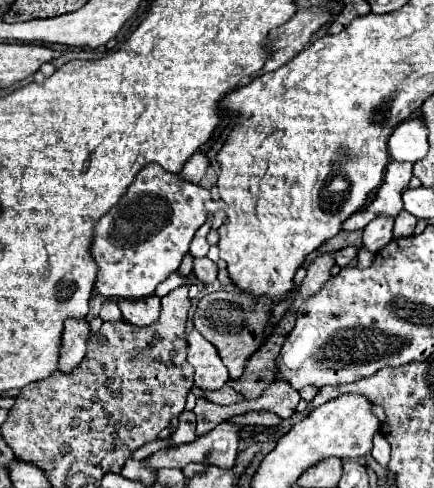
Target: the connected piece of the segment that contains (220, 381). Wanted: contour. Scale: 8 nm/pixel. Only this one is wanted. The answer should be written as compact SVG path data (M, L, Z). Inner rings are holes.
M198 330L188 336L188 362L194 366L194 386L200 390L218 390L228 382L228 370L222 364L216 348L202 338Z

